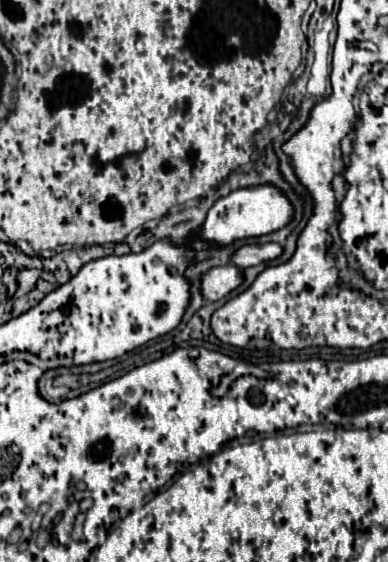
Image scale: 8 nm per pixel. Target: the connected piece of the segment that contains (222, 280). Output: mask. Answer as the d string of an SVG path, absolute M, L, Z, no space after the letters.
M221 266L221 268L211 268L203 276L203 296L207 300L221 300L225 298L231 290L239 288L243 284L243 272L239 266Z

